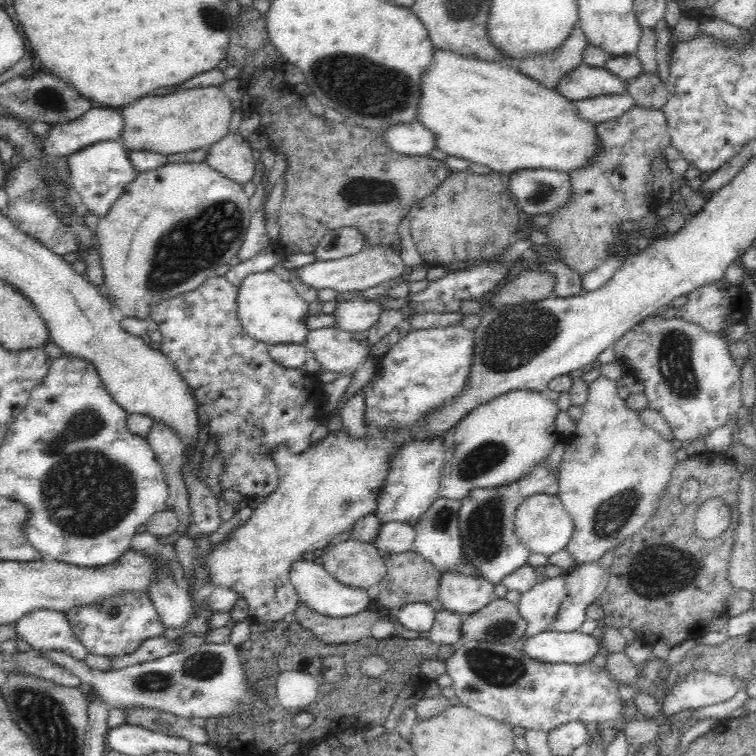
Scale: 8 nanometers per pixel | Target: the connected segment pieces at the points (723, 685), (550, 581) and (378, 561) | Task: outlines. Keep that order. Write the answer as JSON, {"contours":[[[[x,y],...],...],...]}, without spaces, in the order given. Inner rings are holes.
{"contours":[[[[696,672],[678,682],[664,700],[663,715],[671,716],[686,709],[696,710],[722,704],[738,696],[744,682],[734,676],[717,676],[710,672]]],[[[564,574],[545,578],[543,582],[536,583],[528,592],[521,594],[516,607],[518,607],[518,615],[524,617],[527,622],[525,636],[546,632],[555,621],[564,599]]],[[[342,537],[325,549],[319,561],[336,581],[372,592],[387,575],[383,557],[370,543]]]]}

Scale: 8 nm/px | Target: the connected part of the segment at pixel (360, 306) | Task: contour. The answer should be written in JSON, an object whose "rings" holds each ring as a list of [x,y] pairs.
{"rings":[[[362,298],[336,300],[336,309],[332,313],[334,328],[353,332],[367,332],[377,321],[381,308],[376,301],[364,301]]]}

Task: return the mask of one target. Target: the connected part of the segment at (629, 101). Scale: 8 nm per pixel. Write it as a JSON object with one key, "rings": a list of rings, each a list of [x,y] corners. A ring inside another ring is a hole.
{"rings":[[[624,91],[623,95],[595,96],[589,99],[574,101],[574,111],[580,119],[597,125],[618,118],[635,105],[632,95]]]}

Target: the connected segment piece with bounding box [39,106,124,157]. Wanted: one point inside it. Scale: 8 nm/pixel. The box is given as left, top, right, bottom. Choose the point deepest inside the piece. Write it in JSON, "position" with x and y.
{"position":[99,124]}

